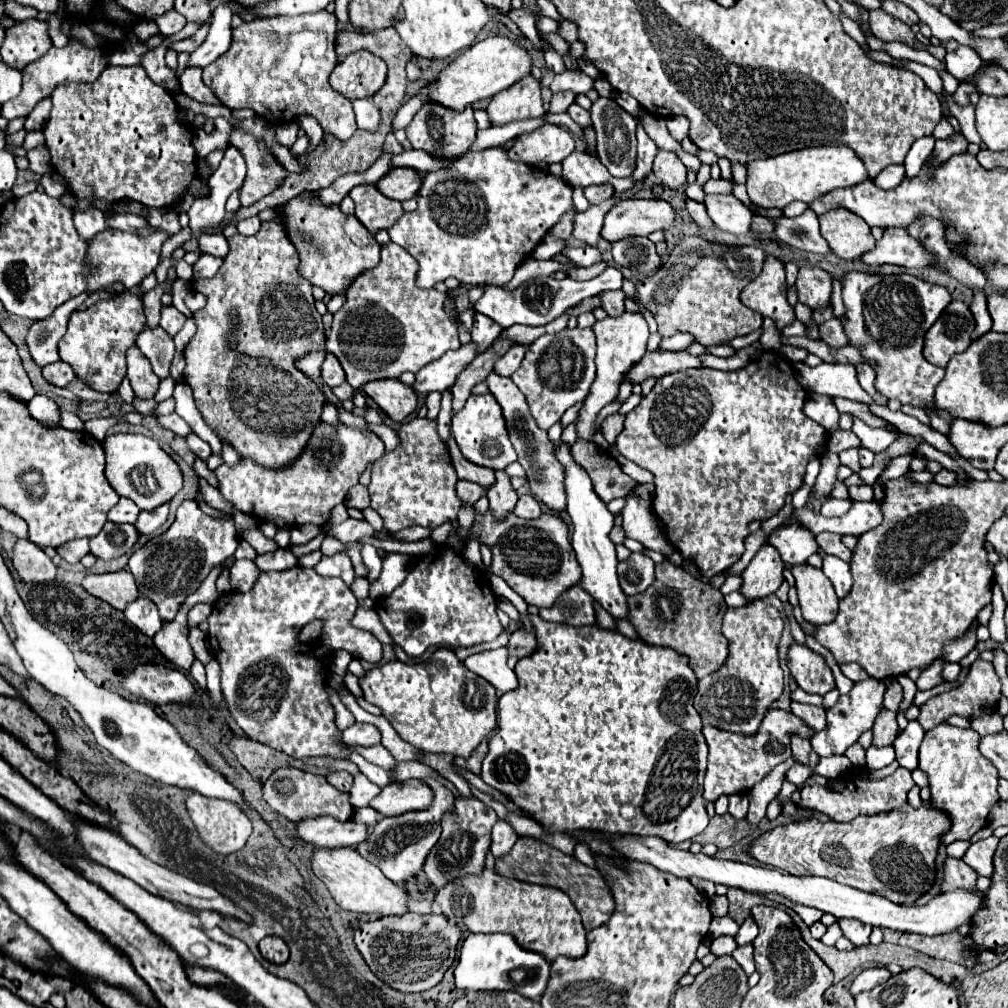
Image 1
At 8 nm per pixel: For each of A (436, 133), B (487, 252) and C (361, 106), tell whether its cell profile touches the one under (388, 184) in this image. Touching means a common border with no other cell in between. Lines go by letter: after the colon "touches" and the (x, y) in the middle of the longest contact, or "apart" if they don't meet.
A: apart
B: touches (420, 186)
C: apart

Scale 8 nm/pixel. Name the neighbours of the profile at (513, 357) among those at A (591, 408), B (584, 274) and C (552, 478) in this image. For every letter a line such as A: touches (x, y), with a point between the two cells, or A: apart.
A: apart
B: apart
C: touches (500, 374)

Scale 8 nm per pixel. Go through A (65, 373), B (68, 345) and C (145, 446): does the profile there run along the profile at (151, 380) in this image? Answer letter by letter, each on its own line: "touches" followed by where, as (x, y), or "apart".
A: apart
B: touches (125, 358)
C: apart

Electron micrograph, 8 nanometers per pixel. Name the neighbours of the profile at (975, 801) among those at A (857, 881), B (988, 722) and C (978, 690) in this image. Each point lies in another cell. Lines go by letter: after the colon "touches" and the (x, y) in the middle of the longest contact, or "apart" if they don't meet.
A: touches (947, 816)
B: touches (975, 731)
C: touches (934, 727)

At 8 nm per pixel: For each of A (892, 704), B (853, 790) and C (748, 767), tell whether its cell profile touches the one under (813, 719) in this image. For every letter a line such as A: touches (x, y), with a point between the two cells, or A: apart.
A: apart
B: apart
C: touches (802, 721)

